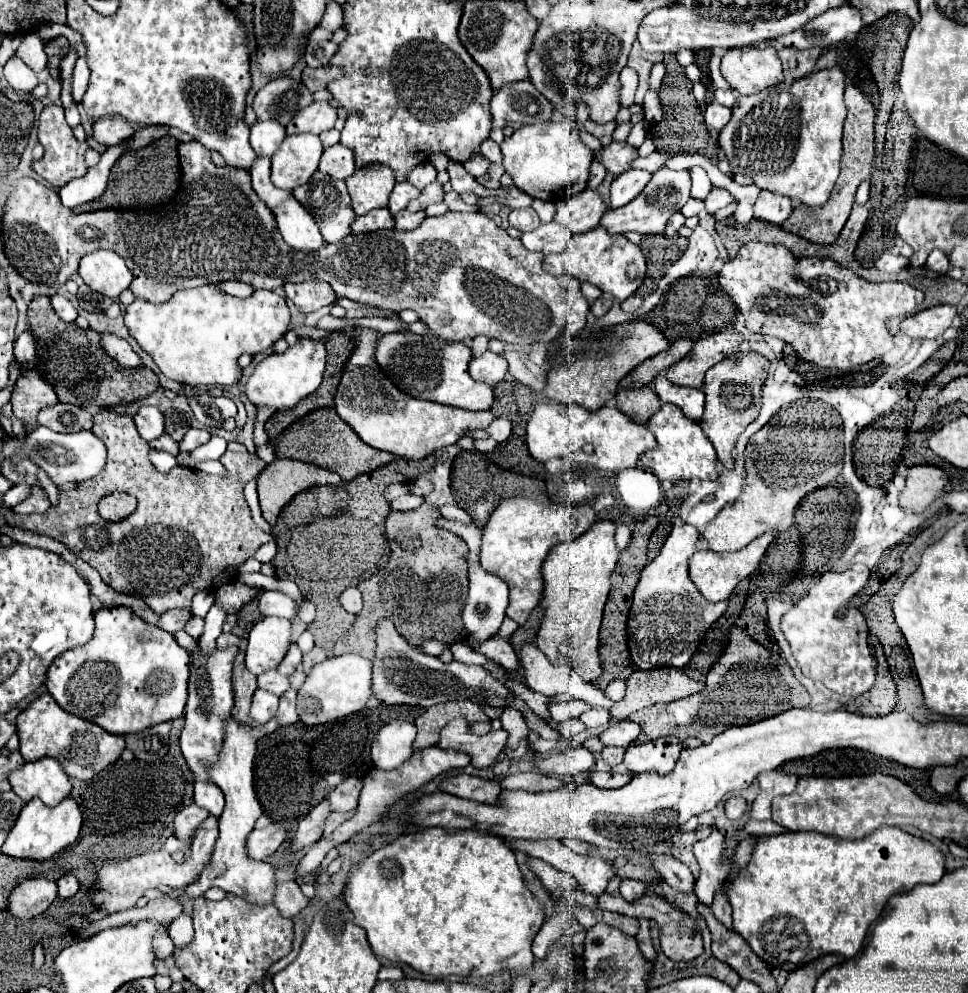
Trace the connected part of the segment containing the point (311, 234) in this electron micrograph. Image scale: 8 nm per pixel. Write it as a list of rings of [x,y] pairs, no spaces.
[[[290,198],[290,202],[284,202],[282,206],[278,206],[276,224],[286,244],[290,244],[294,250],[318,252],[326,244],[318,230],[318,224],[300,206],[296,198]]]

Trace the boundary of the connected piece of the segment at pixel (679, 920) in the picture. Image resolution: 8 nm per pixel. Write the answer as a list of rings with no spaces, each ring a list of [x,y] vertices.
[[[602,892],[598,896],[598,904],[602,910],[610,910],[610,912],[616,912],[616,914],[624,914],[624,916],[632,916],[632,918],[648,918],[648,920],[656,920],[658,926],[660,926],[660,944],[662,944],[662,950],[664,954],[670,958],[670,960],[694,960],[702,954],[702,938],[698,934],[698,928],[696,928],[696,922],[692,916],[688,914],[682,914],[682,912],[676,912],[672,906],[668,906],[662,898],[656,898],[656,896],[644,896],[640,898],[638,902],[626,902],[618,892],[614,894],[608,894],[608,892]]]

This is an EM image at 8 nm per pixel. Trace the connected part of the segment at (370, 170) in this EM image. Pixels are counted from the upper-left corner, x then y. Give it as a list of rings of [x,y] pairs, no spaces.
[[[374,164],[356,170],[350,178],[346,178],[354,212],[360,216],[374,208],[386,208],[394,184],[394,172],[388,166]]]

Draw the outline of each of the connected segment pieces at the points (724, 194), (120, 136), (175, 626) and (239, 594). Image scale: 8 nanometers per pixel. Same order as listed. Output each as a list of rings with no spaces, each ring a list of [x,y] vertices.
[[[714,188],[712,194],[704,200],[708,214],[716,214],[720,208],[728,206],[730,202],[734,202],[734,196],[728,190],[724,190],[724,188]]]
[[[122,116],[100,118],[94,122],[94,138],[104,146],[116,146],[122,140],[130,138],[132,134],[134,134],[132,124]]]
[[[168,610],[168,612],[160,614],[160,620],[158,620],[156,626],[158,626],[160,630],[164,630],[164,632],[174,634],[174,632],[178,632],[178,630],[184,628],[184,624],[186,624],[186,620],[188,620],[190,616],[192,616],[192,614],[186,614],[186,610]]]
[[[232,582],[222,586],[222,590],[216,590],[216,602],[230,614],[238,612],[248,600],[252,600],[258,594],[260,588],[256,586],[246,586],[242,582]]]

